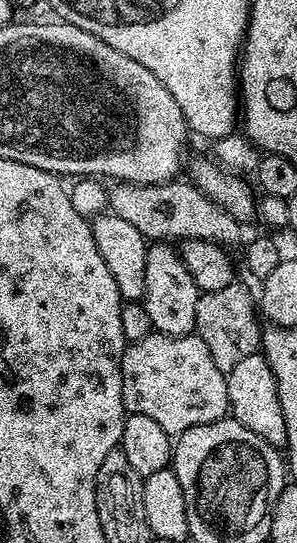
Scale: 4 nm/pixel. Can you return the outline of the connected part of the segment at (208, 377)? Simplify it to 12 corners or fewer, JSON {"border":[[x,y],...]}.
{"border":[[153,331],[122,356],[127,414],[171,435],[221,421],[204,339]]}

